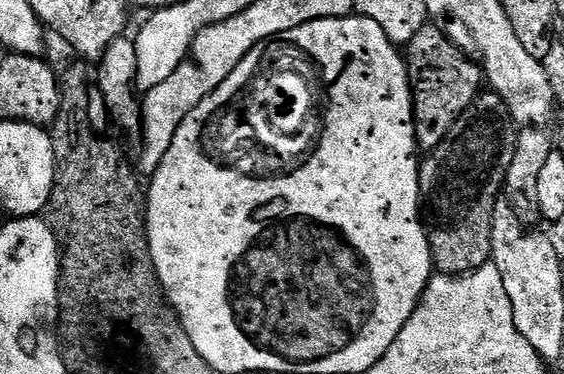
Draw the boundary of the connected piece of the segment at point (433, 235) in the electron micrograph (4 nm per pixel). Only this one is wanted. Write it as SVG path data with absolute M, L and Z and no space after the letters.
M481 92L476 95L470 108L462 112L454 128L450 128L448 138L442 140L438 148L427 151L426 157L421 161L422 214L426 219L432 264L439 273L459 276L471 274L472 271L489 265L492 256L492 221L497 201L505 189L505 178L514 158L516 139L514 123L502 96L491 92Z

